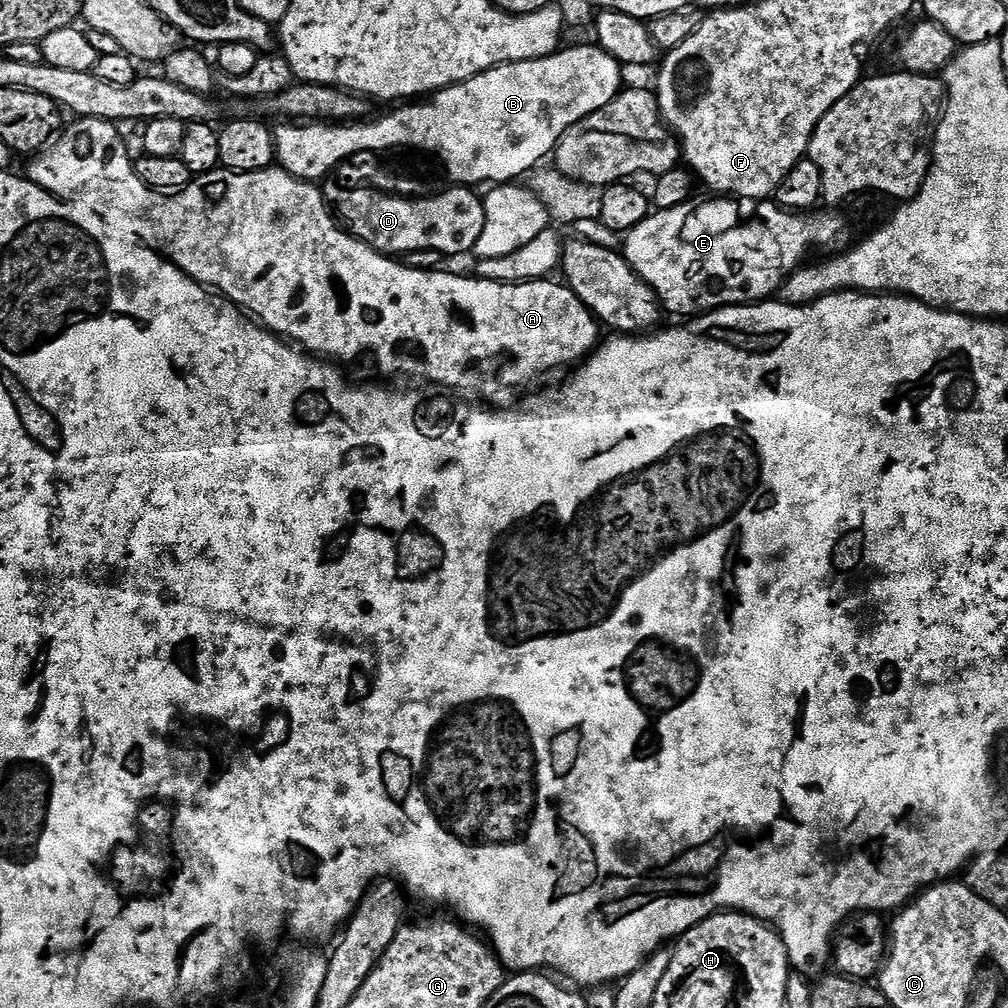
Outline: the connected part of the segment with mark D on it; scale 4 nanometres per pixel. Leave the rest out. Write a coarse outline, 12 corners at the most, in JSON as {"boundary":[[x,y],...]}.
{"boundary":[[452,186],[425,200],[322,188],[348,235],[399,252],[471,253],[484,202]]}

